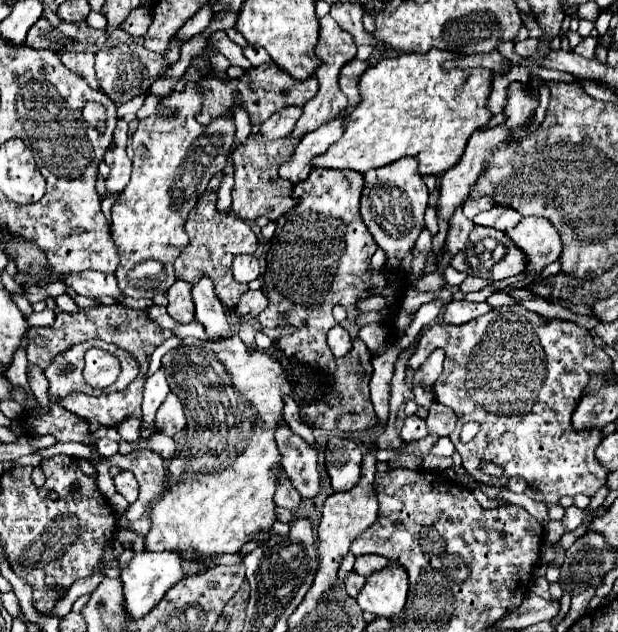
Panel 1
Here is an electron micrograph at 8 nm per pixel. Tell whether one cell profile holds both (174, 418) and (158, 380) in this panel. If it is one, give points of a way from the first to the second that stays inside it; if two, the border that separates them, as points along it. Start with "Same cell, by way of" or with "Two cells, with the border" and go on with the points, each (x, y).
Two cells, with the border (158, 433), (156, 429), (156, 413), (159, 406), (161, 406), (170, 393)

